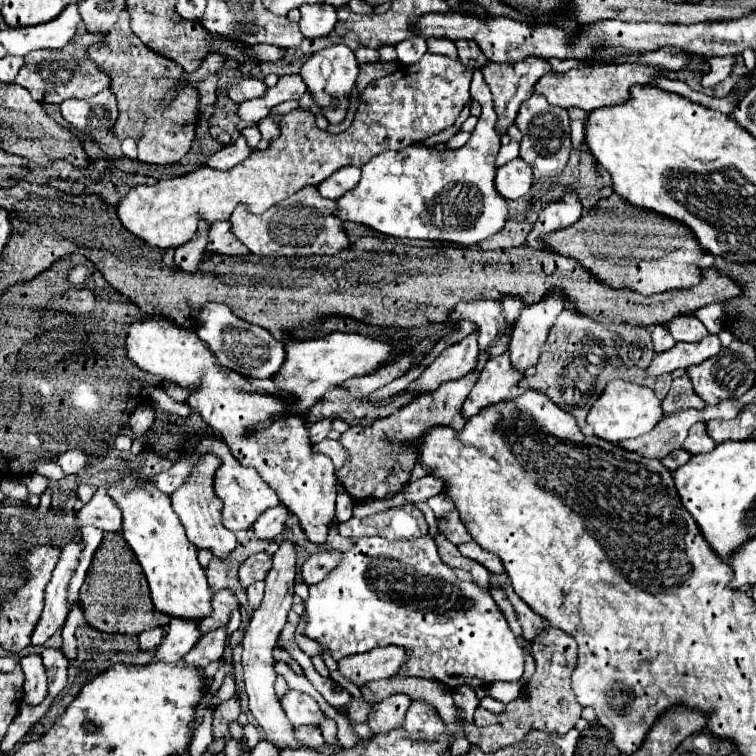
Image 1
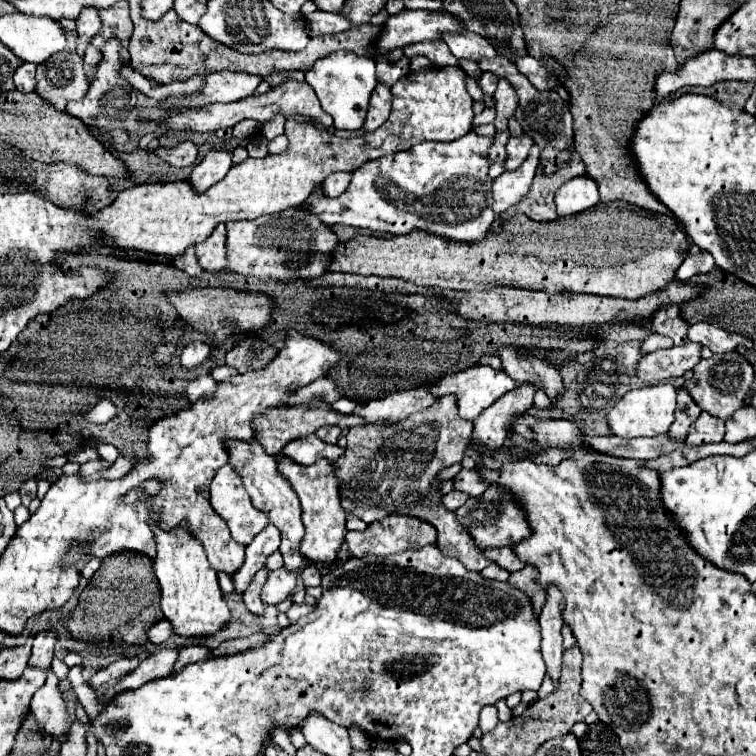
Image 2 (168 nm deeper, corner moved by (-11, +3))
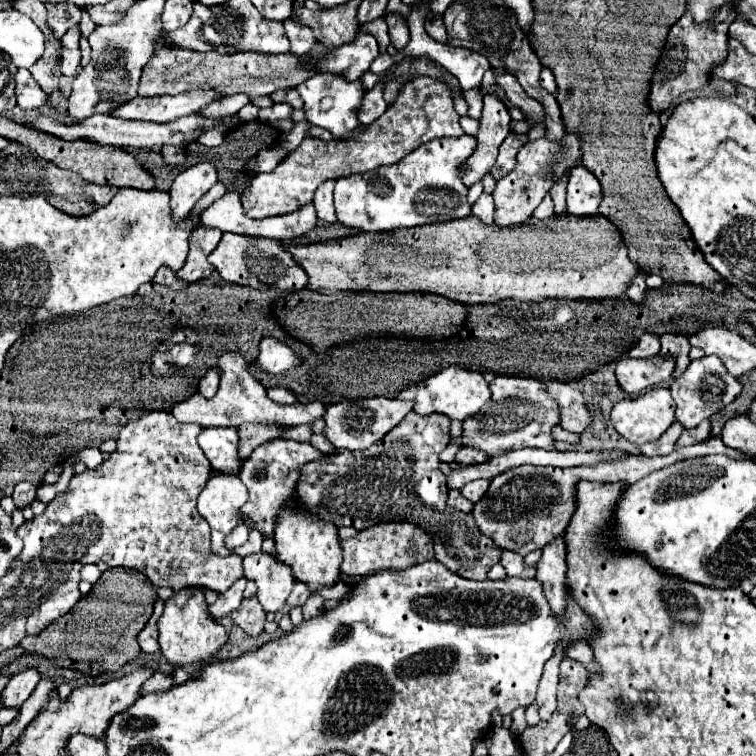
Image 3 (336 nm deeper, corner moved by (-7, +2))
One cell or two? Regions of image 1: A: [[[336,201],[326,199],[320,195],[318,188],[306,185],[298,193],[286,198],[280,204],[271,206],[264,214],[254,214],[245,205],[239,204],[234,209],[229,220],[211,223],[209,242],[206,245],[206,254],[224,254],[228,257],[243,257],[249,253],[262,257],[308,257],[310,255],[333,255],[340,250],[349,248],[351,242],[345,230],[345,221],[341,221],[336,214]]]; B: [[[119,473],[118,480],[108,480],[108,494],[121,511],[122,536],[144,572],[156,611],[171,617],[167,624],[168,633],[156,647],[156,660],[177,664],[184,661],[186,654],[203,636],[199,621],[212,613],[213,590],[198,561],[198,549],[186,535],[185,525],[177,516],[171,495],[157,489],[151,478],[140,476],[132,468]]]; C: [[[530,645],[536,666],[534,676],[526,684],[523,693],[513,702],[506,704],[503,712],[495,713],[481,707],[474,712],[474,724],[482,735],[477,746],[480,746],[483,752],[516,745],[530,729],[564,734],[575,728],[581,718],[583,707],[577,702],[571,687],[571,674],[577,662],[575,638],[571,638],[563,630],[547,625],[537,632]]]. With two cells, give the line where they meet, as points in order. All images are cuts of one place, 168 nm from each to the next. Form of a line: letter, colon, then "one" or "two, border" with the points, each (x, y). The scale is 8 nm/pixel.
A: two, border (229, 220), (231, 232), (247, 247), (249, 252)
B: two, border (171, 617), (185, 617), (198, 621)
C: one

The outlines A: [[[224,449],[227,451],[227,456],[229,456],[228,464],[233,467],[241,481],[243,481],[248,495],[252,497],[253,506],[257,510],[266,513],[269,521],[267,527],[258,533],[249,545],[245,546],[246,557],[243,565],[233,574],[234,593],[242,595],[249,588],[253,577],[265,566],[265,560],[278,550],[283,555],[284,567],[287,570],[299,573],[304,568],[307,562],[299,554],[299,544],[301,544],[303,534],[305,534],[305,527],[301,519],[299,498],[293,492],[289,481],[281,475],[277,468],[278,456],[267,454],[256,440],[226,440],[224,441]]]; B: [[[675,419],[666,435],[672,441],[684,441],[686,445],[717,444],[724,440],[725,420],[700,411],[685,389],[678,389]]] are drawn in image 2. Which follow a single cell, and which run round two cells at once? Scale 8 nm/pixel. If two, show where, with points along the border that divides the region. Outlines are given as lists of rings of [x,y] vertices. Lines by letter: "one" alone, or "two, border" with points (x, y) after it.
A: two, border (269, 524), (272, 523), (278, 529), (280, 535), (278, 549)
B: two, border (701, 411), (688, 428), (684, 440)

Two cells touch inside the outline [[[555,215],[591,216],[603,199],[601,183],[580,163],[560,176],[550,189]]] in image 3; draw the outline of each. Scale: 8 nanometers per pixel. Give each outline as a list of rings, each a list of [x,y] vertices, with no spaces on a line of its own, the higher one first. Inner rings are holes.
[[[581,163],[569,171],[570,175],[566,184],[566,214],[595,215],[603,199],[601,183]]]
[[[566,171],[560,176],[550,189],[551,198],[554,202],[555,215],[564,215],[566,213],[566,184],[568,182],[570,171]]]

